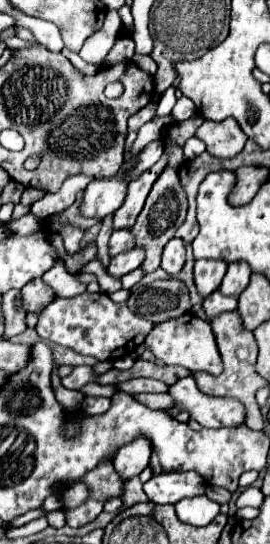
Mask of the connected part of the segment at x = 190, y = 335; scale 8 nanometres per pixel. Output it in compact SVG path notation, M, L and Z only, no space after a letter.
M193 313L181 315L179 319L169 319L163 323L157 323L151 333L145 339L145 347L151 349L151 353L161 359L165 365L181 365L195 371L207 371L211 375L219 375L223 371L221 355L217 351L215 335L209 325L209 321L195 317Z

